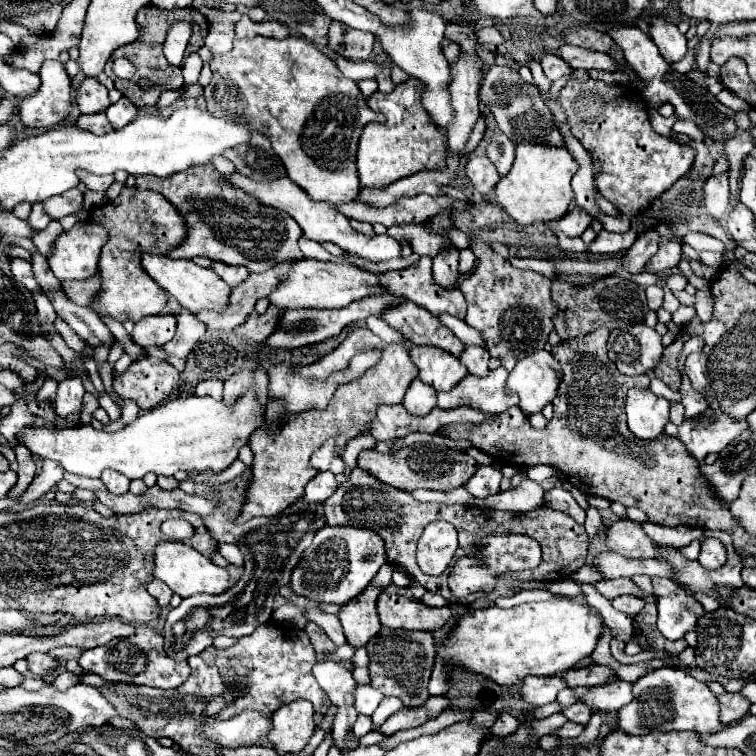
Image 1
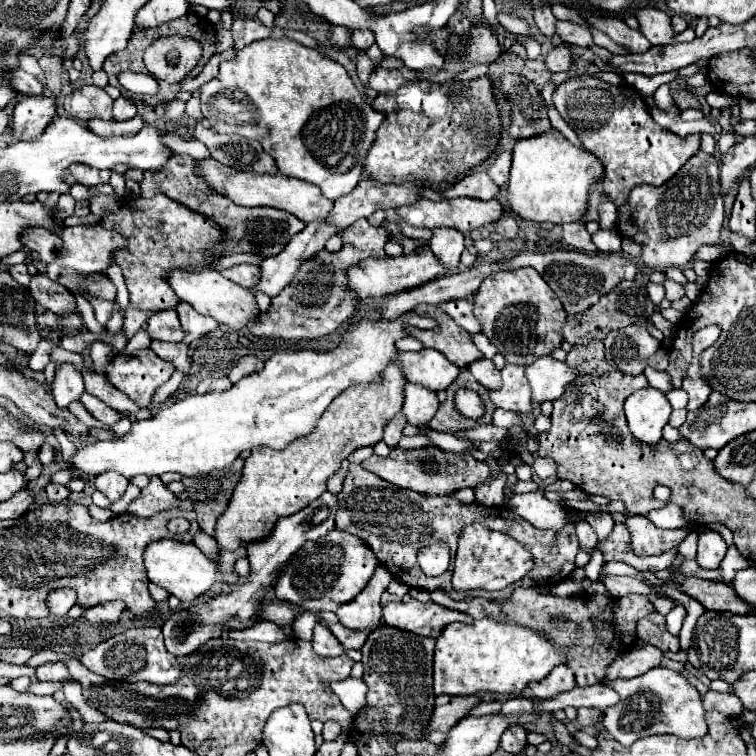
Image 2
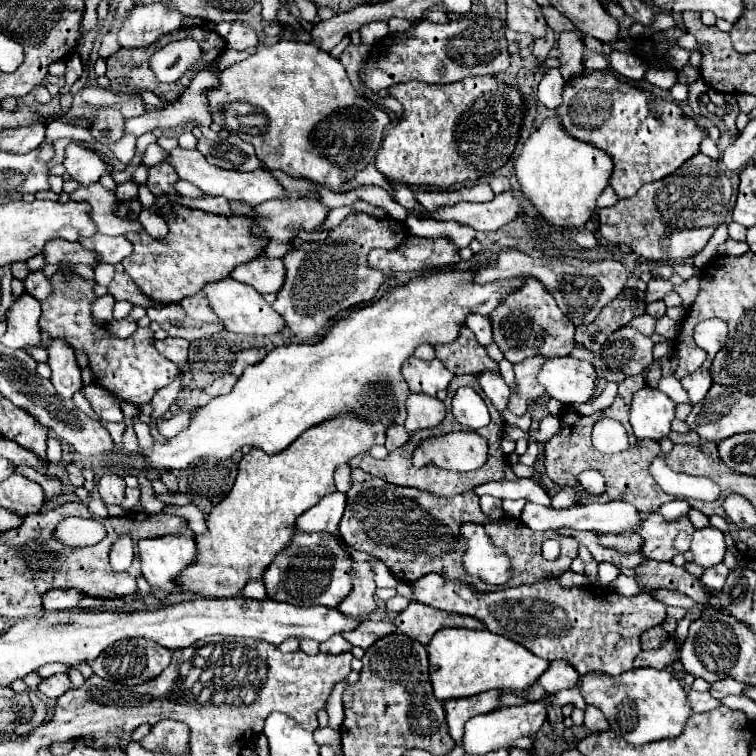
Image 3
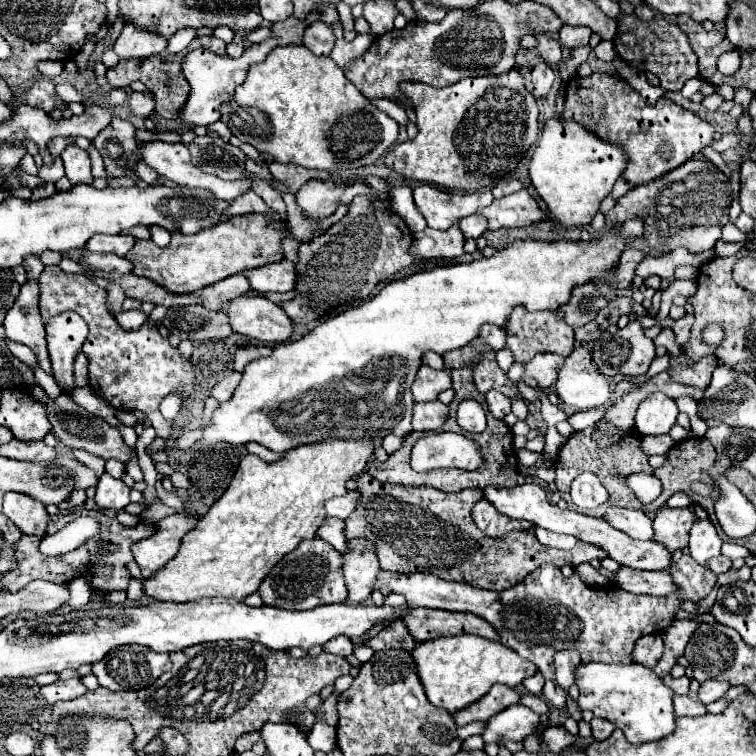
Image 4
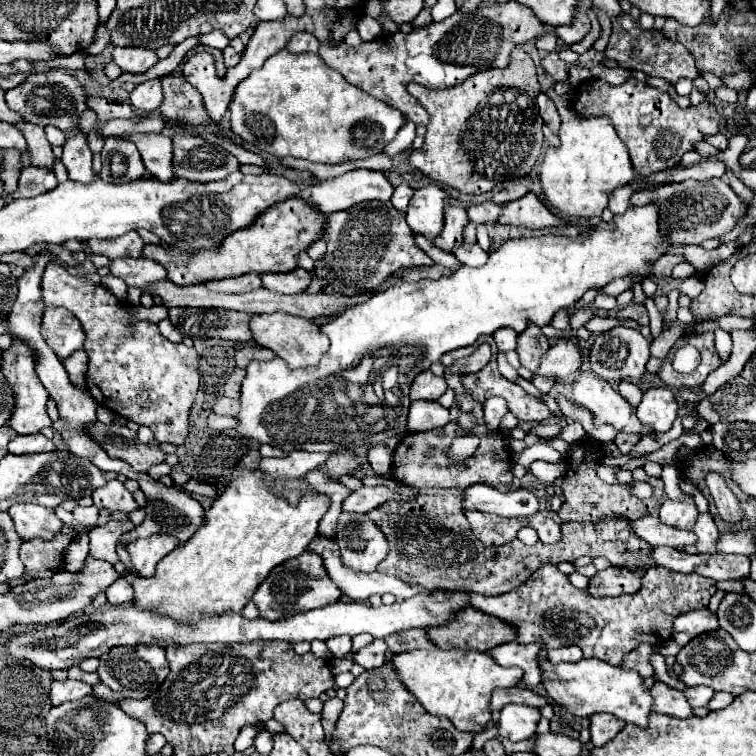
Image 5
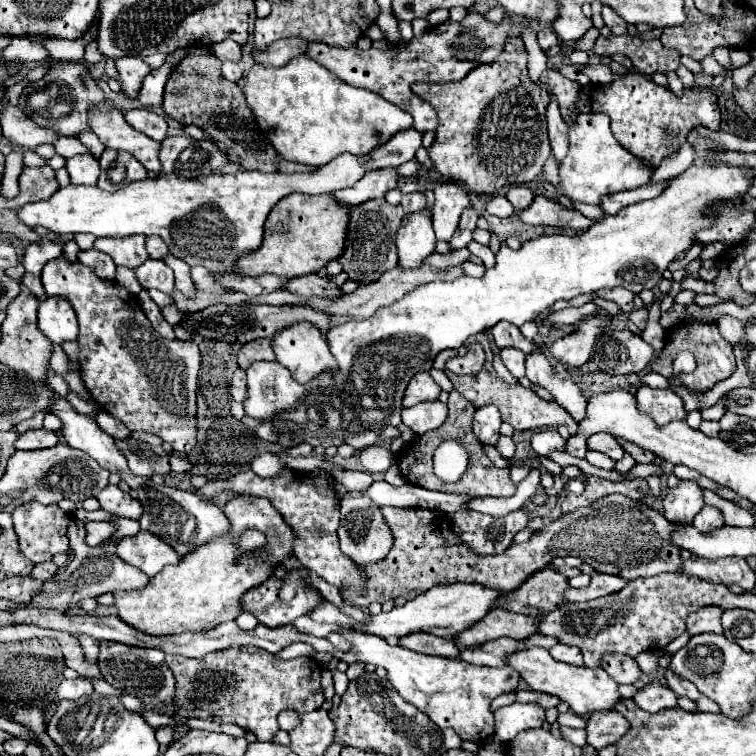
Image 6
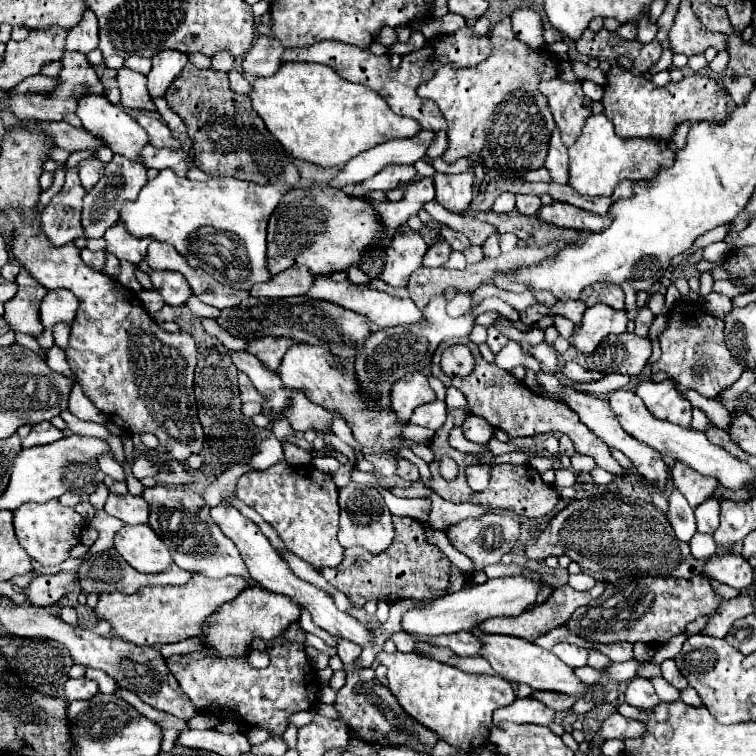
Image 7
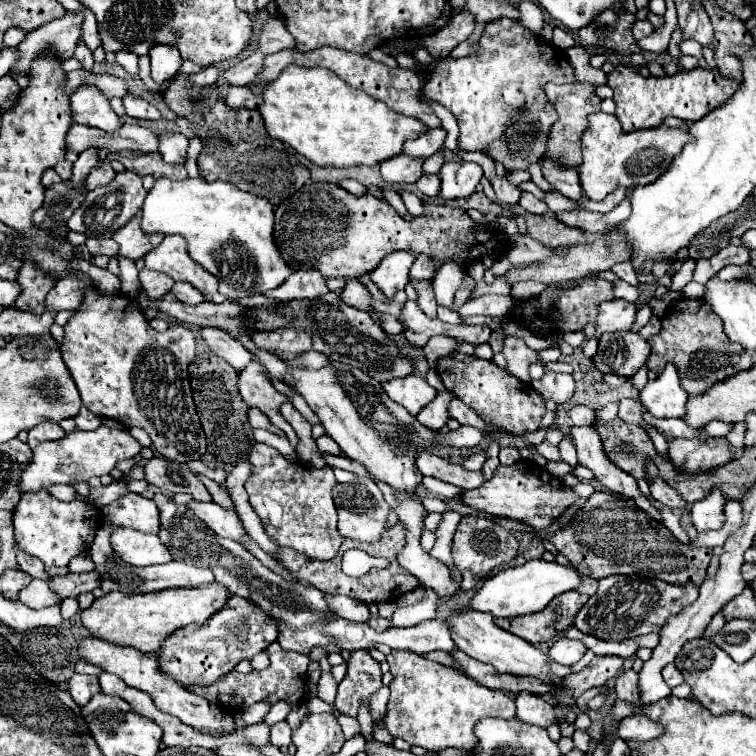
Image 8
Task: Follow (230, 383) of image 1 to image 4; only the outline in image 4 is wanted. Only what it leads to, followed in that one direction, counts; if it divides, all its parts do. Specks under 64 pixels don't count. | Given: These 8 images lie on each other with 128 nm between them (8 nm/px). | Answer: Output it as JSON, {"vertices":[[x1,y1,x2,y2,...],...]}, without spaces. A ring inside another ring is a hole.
{"vertices":[[244,346,236,352,236,358,234,358,234,370,236,372,242,372,246,368,246,364,250,364,252,360,256,358,262,358,262,356,270,356,272,354,272,348,270,346]]}

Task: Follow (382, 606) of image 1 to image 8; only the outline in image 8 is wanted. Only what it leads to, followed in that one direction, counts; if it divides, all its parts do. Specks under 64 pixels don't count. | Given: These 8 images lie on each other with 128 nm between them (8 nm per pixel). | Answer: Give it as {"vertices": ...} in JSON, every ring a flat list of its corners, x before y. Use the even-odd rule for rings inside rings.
{"vertices":[[566,592,564,596,556,596,548,608,528,614,528,616,516,616,516,618,494,618,494,622,504,628,506,632,512,632,520,638,524,638,530,644,542,644,556,638,560,632,568,630,574,624,574,618,578,610,586,604,586,596,578,592]]}

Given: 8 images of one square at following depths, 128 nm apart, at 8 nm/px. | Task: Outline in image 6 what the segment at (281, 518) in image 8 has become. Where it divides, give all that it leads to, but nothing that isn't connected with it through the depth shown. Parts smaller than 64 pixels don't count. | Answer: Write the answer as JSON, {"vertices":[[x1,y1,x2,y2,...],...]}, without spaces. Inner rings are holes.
{"vertices":[[252,470,238,472,236,476,228,480,210,480,202,488,204,498,214,498,222,492,230,492,234,496,258,496,268,498,272,506,278,510,278,514,286,520,286,524,292,528,296,540,294,540,294,556,314,574,324,578,326,582,334,586,360,586,364,584,364,574,358,570,358,566,344,558,344,554,338,548,338,524,340,524,340,500,338,496,322,486,316,486,314,476,308,472,292,472,282,470,280,474,272,478,260,478]]}

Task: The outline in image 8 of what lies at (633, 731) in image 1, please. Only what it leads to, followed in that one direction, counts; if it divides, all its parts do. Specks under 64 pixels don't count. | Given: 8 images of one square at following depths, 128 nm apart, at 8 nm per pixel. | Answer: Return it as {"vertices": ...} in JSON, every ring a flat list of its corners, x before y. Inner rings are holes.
{"vertices":[[458,610,458,612,452,612,446,622,450,626,456,648,462,650,464,654,476,658,478,662,492,664,498,672,512,672,516,676,534,676,538,680,548,680,548,676,550,676,550,670,546,666,548,656,544,652,540,652,538,648,534,648,532,644,528,644,526,640,498,628,492,620,494,618,488,612]]}

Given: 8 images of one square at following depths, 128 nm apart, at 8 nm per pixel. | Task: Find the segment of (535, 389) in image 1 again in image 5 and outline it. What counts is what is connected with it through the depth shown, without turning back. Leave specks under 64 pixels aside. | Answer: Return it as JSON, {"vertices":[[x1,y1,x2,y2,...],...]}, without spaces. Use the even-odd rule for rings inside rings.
{"vertices":[[578,372,578,378,572,384,572,400,574,404,584,406,594,416,594,426,610,424,614,426,614,430,624,434,654,434,650,426,642,424,636,418,634,408,616,390,612,390,606,380,598,378,592,372]]}

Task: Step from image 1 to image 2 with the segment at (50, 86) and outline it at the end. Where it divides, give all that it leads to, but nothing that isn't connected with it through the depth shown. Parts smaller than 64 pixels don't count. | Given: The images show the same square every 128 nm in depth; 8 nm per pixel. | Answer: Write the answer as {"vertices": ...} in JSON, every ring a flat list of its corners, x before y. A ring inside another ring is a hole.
{"vertices":[[26,96,14,108,12,126,10,126,12,136,24,142,36,140,54,116,56,116,56,102,52,98]]}

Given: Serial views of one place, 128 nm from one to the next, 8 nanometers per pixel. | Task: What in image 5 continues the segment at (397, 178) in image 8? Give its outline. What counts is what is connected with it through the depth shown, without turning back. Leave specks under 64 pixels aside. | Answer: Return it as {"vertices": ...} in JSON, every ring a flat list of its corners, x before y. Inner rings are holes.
{"vertices":[[352,170,312,186,310,192,310,202,320,214,332,214,368,200,390,200,394,186,382,172]]}

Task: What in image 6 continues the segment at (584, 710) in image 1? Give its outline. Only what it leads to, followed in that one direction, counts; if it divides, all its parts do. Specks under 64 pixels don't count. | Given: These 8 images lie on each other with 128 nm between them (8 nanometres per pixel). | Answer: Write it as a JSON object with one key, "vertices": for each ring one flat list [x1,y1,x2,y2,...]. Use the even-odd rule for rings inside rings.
{"vertices":[[616,710,594,712,588,718,585,729,588,732,588,744,600,750,608,744,616,744,618,738,630,730,630,722]]}

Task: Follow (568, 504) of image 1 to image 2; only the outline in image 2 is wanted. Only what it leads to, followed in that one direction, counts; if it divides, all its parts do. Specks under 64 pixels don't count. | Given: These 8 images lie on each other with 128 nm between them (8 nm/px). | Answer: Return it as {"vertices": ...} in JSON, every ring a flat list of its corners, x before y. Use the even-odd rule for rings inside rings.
{"vertices":[[576,524,576,532,578,532,580,548,592,552,592,550,596,548,596,542,598,542,598,536,596,536,596,532,592,530,592,526,590,526,590,524]]}

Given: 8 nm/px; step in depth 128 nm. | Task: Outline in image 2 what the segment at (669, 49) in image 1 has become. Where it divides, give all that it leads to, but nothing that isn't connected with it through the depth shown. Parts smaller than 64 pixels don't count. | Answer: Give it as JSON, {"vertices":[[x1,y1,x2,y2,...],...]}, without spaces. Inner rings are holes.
{"vertices":[[636,8,634,16,640,22,640,32,650,40,650,44,660,46,674,40,674,30,666,12,658,8]]}

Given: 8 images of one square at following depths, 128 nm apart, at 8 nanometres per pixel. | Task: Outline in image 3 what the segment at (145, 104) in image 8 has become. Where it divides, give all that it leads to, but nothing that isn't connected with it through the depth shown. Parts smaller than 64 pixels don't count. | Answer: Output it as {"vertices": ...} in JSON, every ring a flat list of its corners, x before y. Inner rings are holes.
{"vertices":[[164,4,136,6,128,12,118,32,118,44,122,48,146,48,158,42,162,36,178,30,180,24,182,16,168,12]]}

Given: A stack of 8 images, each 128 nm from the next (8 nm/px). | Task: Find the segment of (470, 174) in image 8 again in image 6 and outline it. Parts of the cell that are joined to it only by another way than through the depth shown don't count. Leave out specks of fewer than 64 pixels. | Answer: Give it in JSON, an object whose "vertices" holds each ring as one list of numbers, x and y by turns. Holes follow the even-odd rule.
{"vertices":[[442,182,434,188,434,208,432,208,432,226,438,240,450,240,458,228,458,220,464,208,470,206,468,192,456,182]]}

